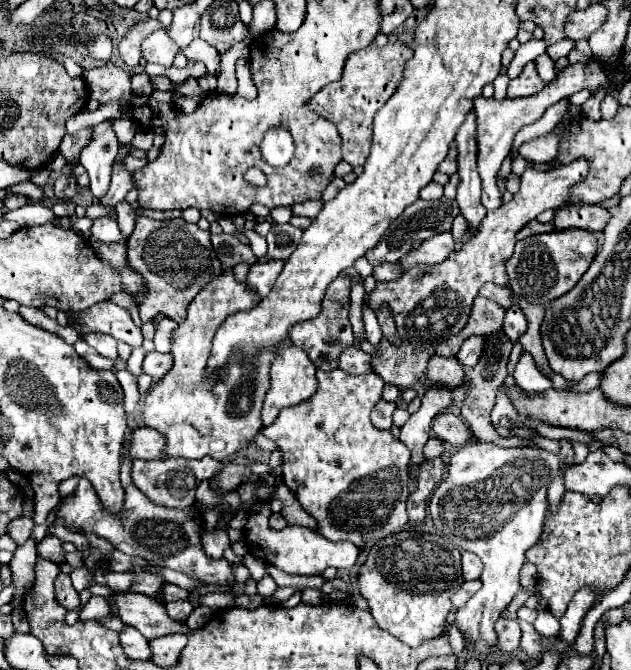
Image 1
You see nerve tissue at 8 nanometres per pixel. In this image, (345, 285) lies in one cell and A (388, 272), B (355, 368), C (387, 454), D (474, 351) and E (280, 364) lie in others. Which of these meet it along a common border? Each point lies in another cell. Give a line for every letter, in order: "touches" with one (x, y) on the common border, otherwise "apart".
A: apart
B: touches (341, 352)
C: touches (327, 370)
D: apart
E: touches (305, 353)

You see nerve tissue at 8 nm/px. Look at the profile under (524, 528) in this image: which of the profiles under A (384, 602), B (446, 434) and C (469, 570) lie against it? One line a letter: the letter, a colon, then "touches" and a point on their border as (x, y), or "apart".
A: touches (448, 540)
B: touches (462, 446)
C: touches (477, 557)

